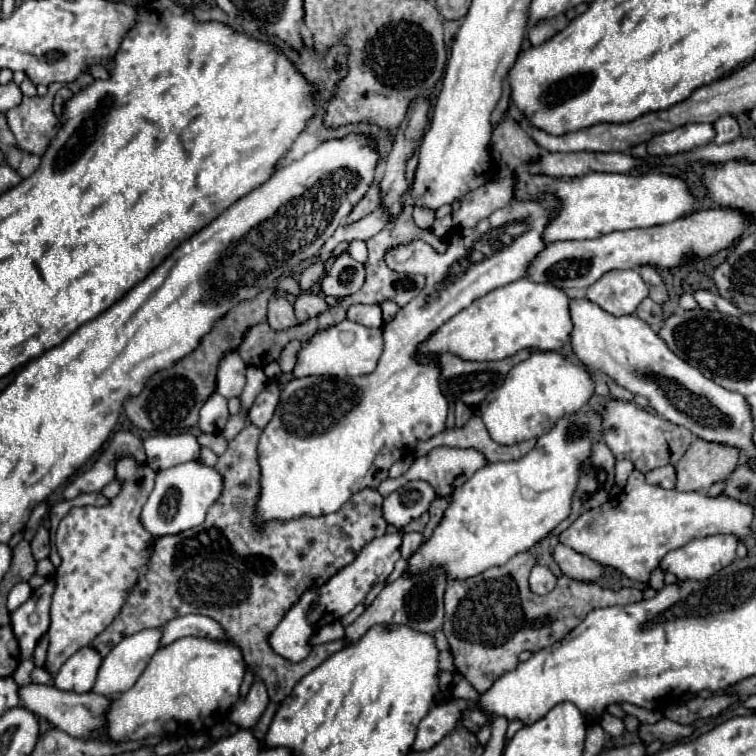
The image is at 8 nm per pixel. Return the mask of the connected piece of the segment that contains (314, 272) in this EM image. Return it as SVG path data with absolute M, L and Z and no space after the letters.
M323 259L323 261L319 261L319 263L311 265L311 267L307 267L307 269L301 273L299 287L301 287L303 291L309 291L309 289L323 277L323 269L325 269L327 261L329 261L329 259Z

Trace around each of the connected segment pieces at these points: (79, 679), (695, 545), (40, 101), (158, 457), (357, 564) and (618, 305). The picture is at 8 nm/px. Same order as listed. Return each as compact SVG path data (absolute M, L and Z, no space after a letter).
M83 647L65 661L65 665L57 671L53 683L61 691L89 693L95 685L99 667L101 667L101 655L97 655L93 647Z
M709 535L689 541L687 545L669 551L667 563L661 561L661 569L675 573L679 581L695 579L703 581L719 573L735 559L737 537L735 535Z
M81 73L77 81L68 84L52 83L48 87L48 93L43 97L23 97L21 105L19 107L13 107L7 111L7 123L11 127L11 133L15 135L15 145L19 151L23 153L31 153L31 155L43 155L45 147L49 145L49 141L55 137L57 133L57 127L59 127L59 119L55 117L53 112L53 100L57 93L57 89L65 86L69 88L73 93L77 93L85 87L85 85L91 85L93 83L93 77L89 73Z
M191 433L153 435L143 441L143 447L147 453L147 465L153 467L153 471L199 459L199 443Z
M389 533L385 537L379 537L379 539L373 539L369 541L361 553L357 555L357 559L343 567L337 575L333 575L323 587L321 587L321 599L317 601L317 607L309 613L309 623L313 625L313 629L321 629L323 625L347 615L355 605L363 603L365 601L365 595L369 593L369 589L379 581L380 574L390 575L397 563L397 559L401 557L399 553L399 547L401 547L401 533Z
M635 269L609 271L587 289L587 299L611 315L631 315L647 297L647 285Z

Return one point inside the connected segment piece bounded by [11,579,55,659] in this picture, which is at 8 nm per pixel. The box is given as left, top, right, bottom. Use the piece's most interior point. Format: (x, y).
(31, 620)

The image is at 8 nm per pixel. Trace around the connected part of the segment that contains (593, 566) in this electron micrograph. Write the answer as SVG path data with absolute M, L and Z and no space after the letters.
M559 543L555 547L553 559L561 567L561 571L565 575L569 575L571 579L589 583L589 581L597 581L597 579L603 577L603 567L599 563L595 563L593 559L589 559L589 557L577 553L577 551L573 551L567 545L561 545Z

